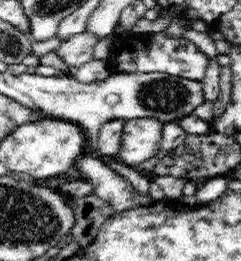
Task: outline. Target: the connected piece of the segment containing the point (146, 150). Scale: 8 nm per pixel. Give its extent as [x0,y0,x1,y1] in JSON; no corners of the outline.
[116,117,164,166]

